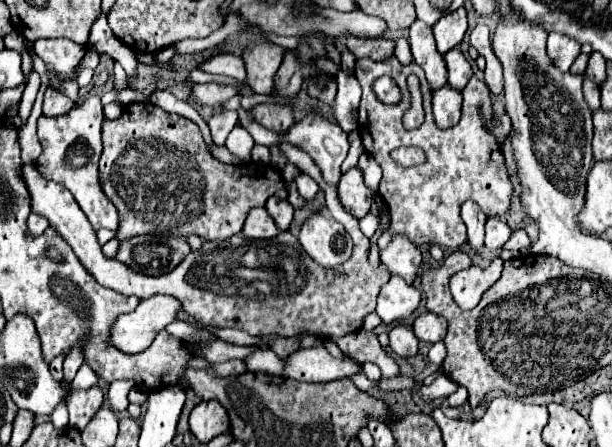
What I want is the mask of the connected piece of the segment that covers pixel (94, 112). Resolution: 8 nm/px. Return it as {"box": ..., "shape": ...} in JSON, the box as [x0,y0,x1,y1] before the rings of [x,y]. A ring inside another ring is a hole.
{"box":[34,97,118,231],"shape":[[[88,97],[80,107],[70,109],[70,113],[64,113],[62,117],[40,117],[38,139],[42,145],[42,153],[34,165],[42,173],[42,177],[64,185],[74,195],[76,203],[92,223],[94,231],[98,229],[116,231],[118,227],[116,207],[104,195],[98,181],[98,159],[102,153],[102,141],[100,141],[102,121],[104,115],[102,115],[100,97]]]}

